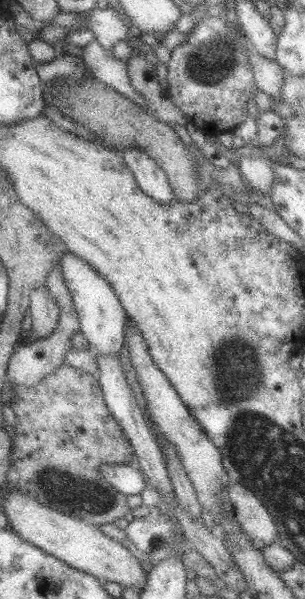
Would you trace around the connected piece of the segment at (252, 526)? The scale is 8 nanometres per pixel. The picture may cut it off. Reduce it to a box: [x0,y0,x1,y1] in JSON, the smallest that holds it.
[229,484,278,549]

